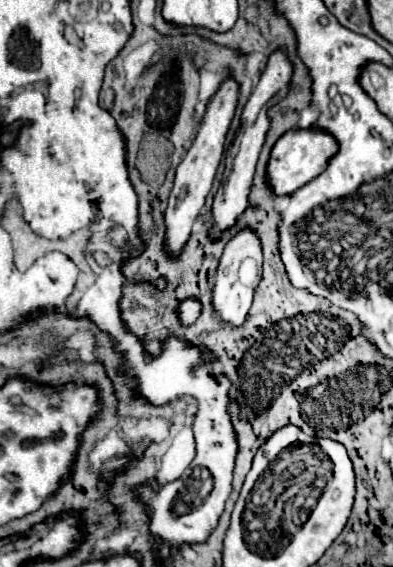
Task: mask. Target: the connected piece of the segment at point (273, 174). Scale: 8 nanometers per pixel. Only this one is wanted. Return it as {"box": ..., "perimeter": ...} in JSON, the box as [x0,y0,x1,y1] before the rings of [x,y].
{"box":[268,128,338,196],"perimeter":[[[294,128],[286,132],[272,148],[270,162],[268,162],[268,184],[276,196],[292,194],[298,188],[302,188],[306,182],[314,180],[314,176],[320,176],[326,170],[326,160],[338,152],[338,142],[330,132],[322,132],[320,128]]]}

